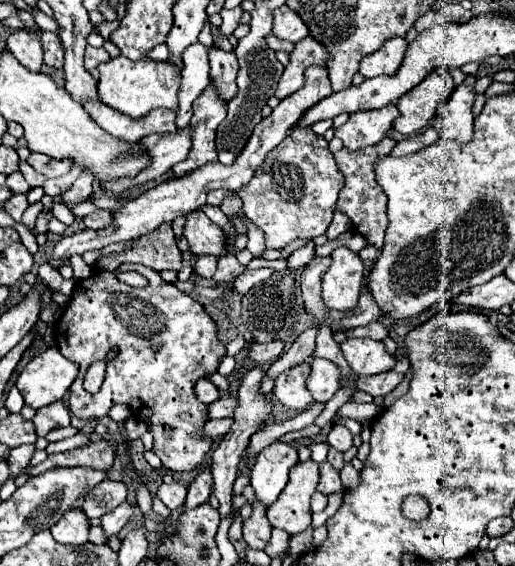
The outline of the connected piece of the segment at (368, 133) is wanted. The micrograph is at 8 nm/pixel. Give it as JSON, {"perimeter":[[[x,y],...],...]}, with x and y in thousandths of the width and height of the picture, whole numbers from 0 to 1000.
{"perimeter":[[[753,184],[738,194],[687,198],[680,201],[672,219],[649,230],[649,240],[660,244],[676,265],[711,261],[738,251],[753,237],[769,208],[773,208],[773,191],[765,184]]]}

